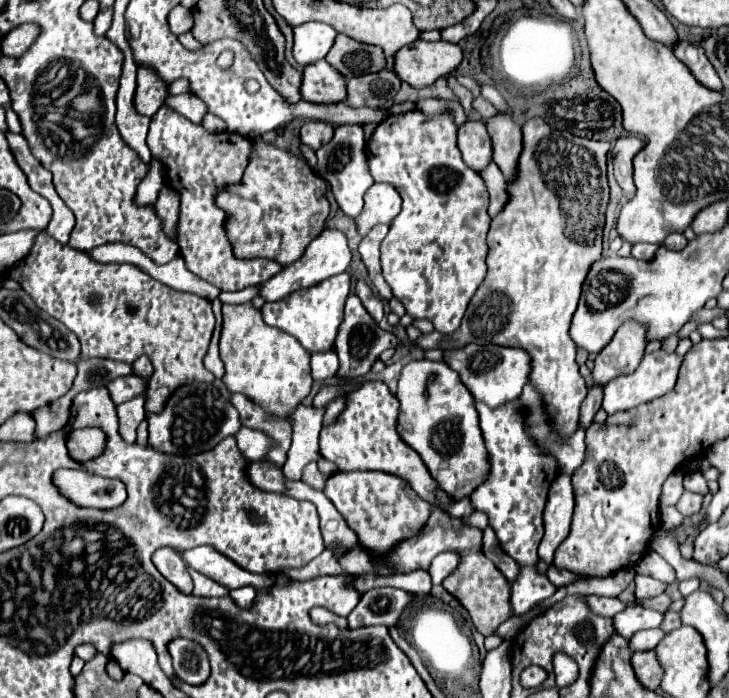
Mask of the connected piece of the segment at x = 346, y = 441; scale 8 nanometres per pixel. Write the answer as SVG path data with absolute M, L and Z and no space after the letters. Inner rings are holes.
M363 382L359 390L347 394L347 408L341 414L341 420L321 430L319 438L321 456L335 462L337 468L343 472L381 470L397 474L405 478L423 500L431 500L431 504L453 502L449 500L449 496L445 496L445 492L441 492L441 488L437 488L437 482L431 480L429 470L425 468L421 456L401 440L397 432L397 414L399 414L399 400L389 392L389 388L383 382Z

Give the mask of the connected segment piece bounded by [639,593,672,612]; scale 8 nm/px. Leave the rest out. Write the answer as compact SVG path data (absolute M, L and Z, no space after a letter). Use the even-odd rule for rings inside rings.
M666 593L651 598L651 600L643 600L643 602L639 602L641 606L649 606L649 608L655 608L655 610L659 612L666 612L671 603L672 601Z

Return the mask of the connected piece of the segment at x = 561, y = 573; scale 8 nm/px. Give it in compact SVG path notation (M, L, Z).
M549 566L547 576L549 576L549 580L551 580L555 586L565 586L565 584L569 584L569 582L573 582L573 580L577 578L575 574L569 574L567 570L559 570L559 568L555 568L555 566Z

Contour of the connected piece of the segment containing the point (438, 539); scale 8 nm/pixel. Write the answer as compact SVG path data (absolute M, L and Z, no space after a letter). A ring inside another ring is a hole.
M433 508L425 528L415 538L401 542L389 556L385 556L381 560L373 560L369 554L365 554L365 550L361 546L357 546L357 548L353 548L353 552L345 552L345 556L341 556L341 560L339 560L339 564L341 564L345 574L387 576L387 574L395 574L395 572L411 572L417 568L427 570L431 560L437 554L457 552L459 554L459 566L443 580L443 586L449 594L453 594L467 608L475 628L483 636L491 636L491 634L495 634L499 624L503 624L513 614L513 608L509 602L511 584L503 576L503 572L489 558L485 558L485 554L481 552L481 536L483 536L481 532L465 526L461 520L453 520L443 510ZM375 562L377 562L377 568L375 568Z

